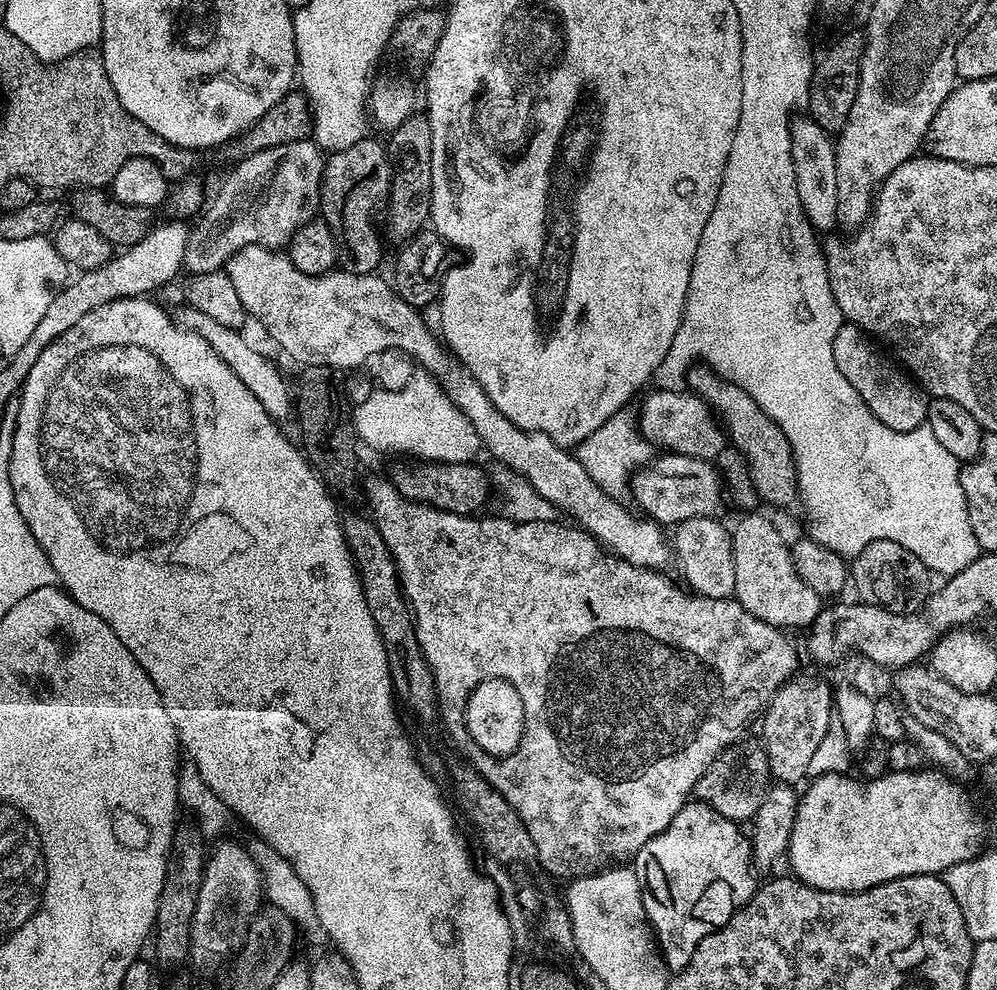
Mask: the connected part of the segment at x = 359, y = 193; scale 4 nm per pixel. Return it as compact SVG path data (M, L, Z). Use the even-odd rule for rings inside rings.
M365 138L354 142L352 154L362 154L362 156L372 156L372 160L378 160L378 170L374 166L374 172L371 172L368 178L362 179L354 186L348 198L346 198L345 208L342 210L342 226L340 229L342 235L342 244L348 247L348 256L352 259L350 264L351 271L358 274L373 274L377 271L376 268L380 264L380 259L384 259L386 256L386 248L376 248L378 241L382 239L382 232L376 229L378 224L378 217L375 214L370 214L372 208L376 204L387 205L388 196L382 196L382 192L387 192L384 189L386 184L392 184L392 182L386 182L386 176L392 176L392 165L390 163L389 153L379 144L378 141L372 140L373 138Z

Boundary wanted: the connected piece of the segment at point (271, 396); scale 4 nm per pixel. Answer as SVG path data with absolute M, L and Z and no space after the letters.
M181 306L177 312L174 312L174 319L187 332L198 334L216 351L218 356L226 362L226 366L230 366L230 370L234 370L234 374L238 374L238 378L242 378L242 382L254 394L254 398L258 398L258 402L262 402L266 414L270 414L273 420L284 422L288 415L290 417L293 415L294 396L290 391L290 384L288 388L283 374L243 336L245 334L243 331L222 326L222 322L214 322L214 318L202 314L202 310L194 310L187 306Z

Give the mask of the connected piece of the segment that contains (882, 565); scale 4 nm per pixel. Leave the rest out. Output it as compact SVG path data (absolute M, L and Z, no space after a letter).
M889 540L870 542L870 546L863 548L850 564L850 580L853 585L856 583L856 592L860 595L857 597L863 603L891 612L914 612L924 605L924 599L930 591L928 579L928 567L918 558L914 558L910 550Z

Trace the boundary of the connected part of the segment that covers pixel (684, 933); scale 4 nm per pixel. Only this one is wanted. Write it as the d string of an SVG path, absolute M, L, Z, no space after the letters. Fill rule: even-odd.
M689 802L674 814L674 822L670 822L662 834L650 838L650 842L638 850L634 869L641 900L669 973L681 972L694 956L694 950L698 950L698 942L730 922L732 915L756 893L758 879L750 863L750 840L745 833L744 836L740 833L740 828L737 821L718 814L710 805Z

